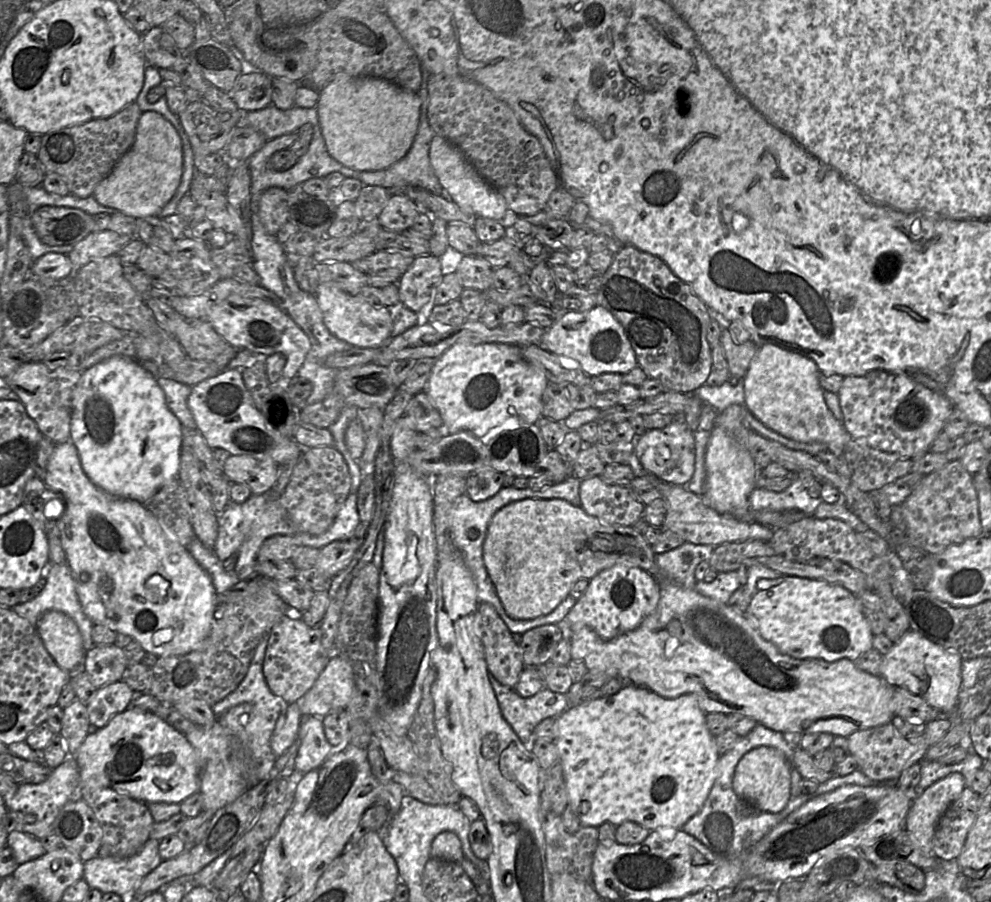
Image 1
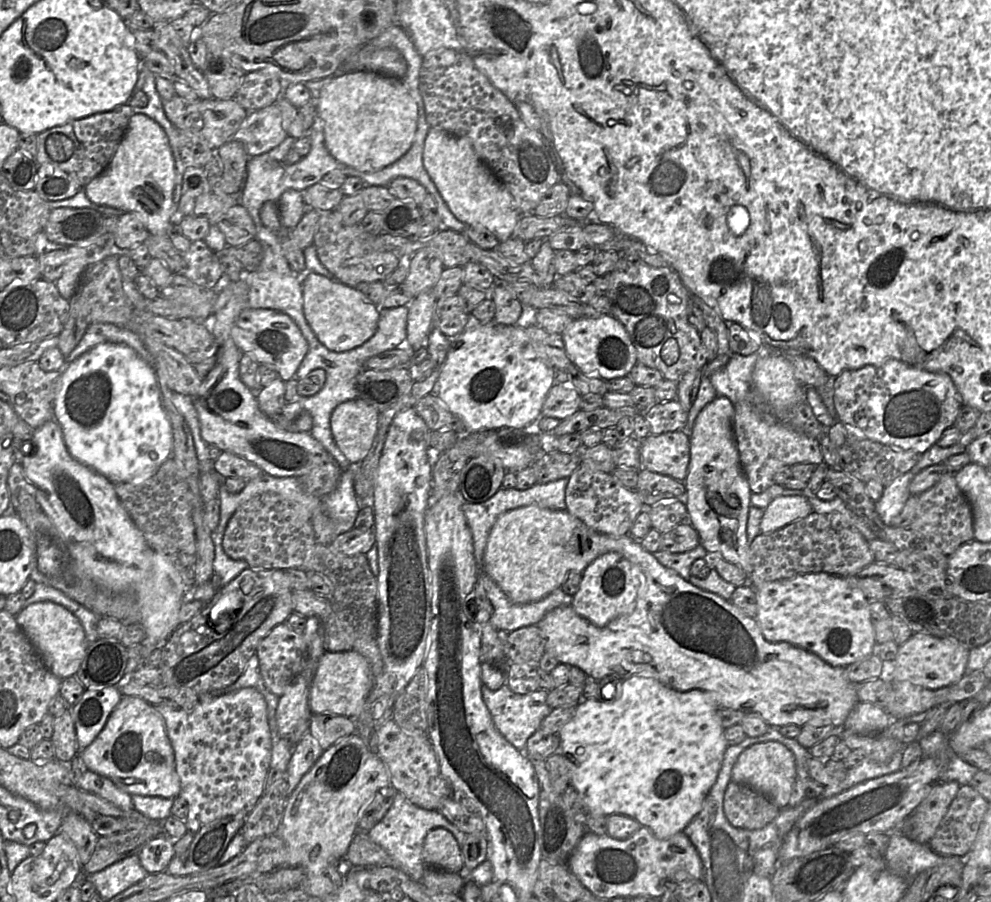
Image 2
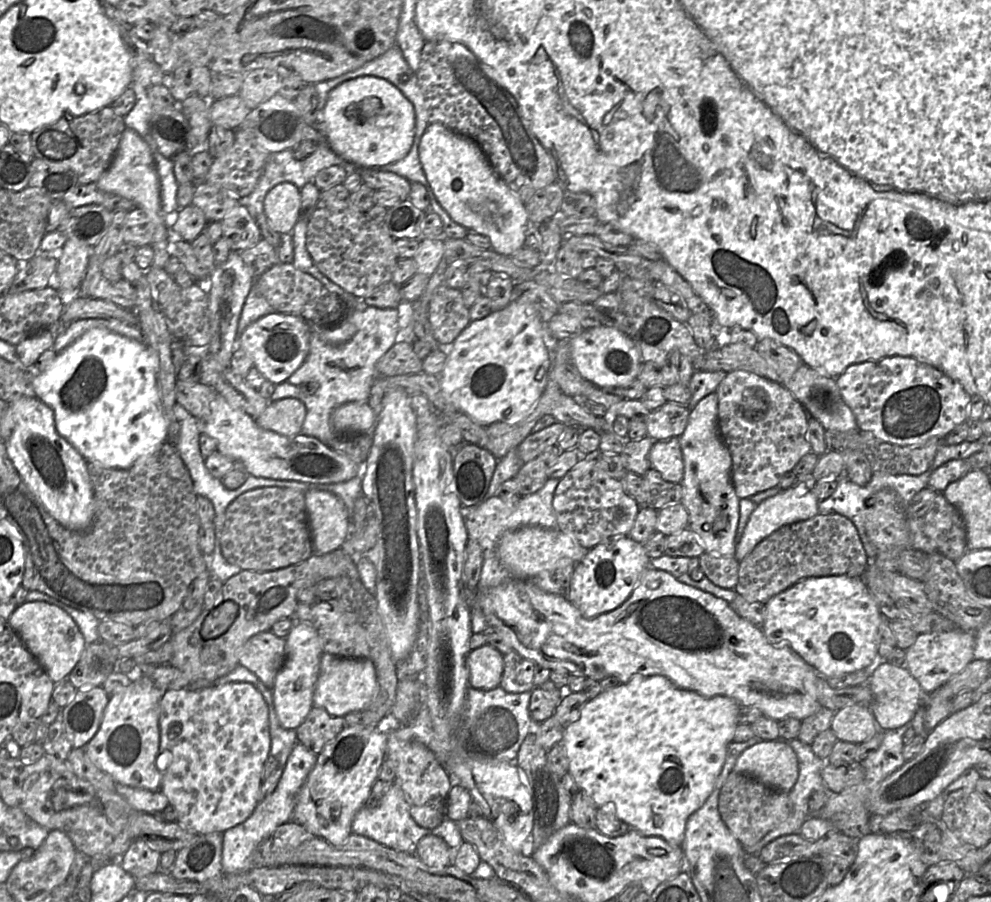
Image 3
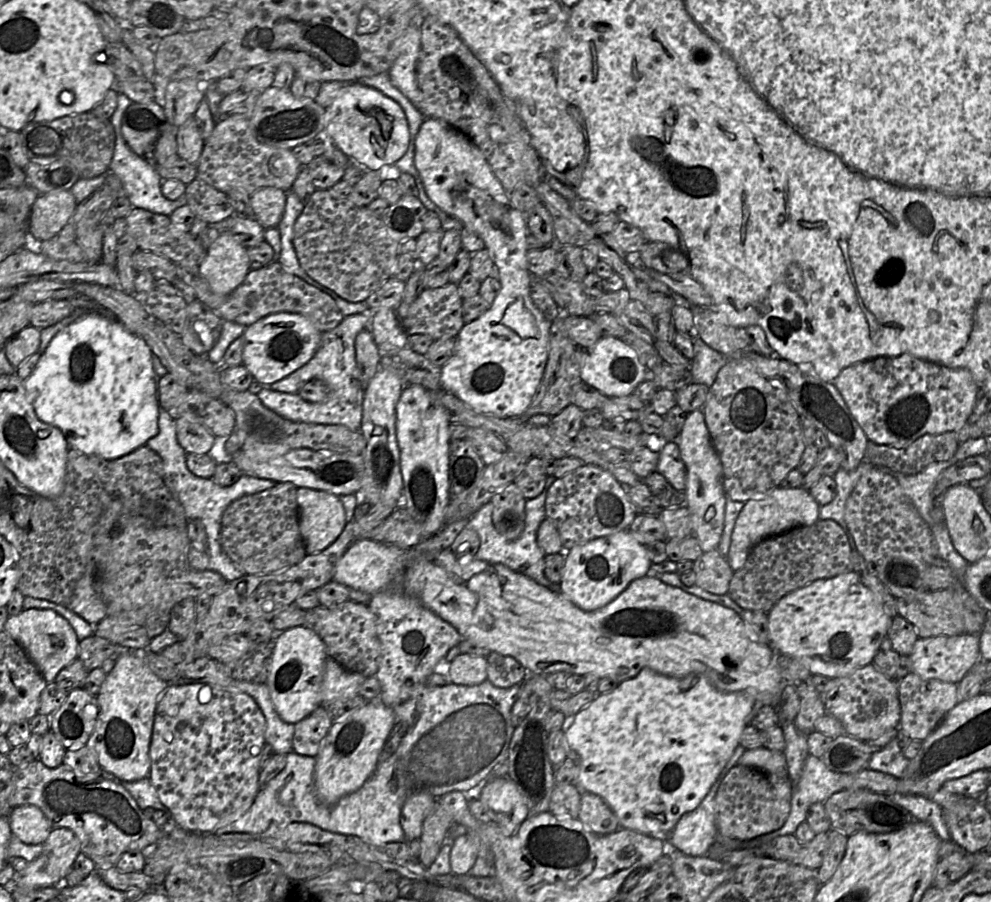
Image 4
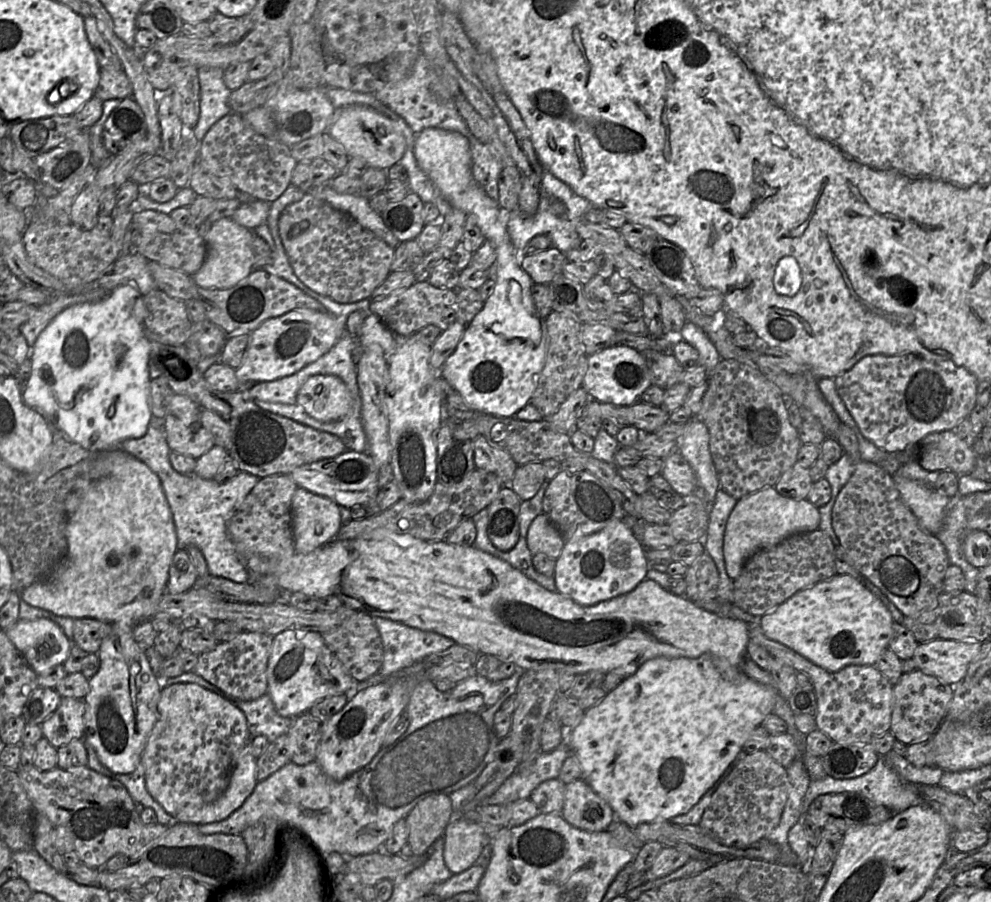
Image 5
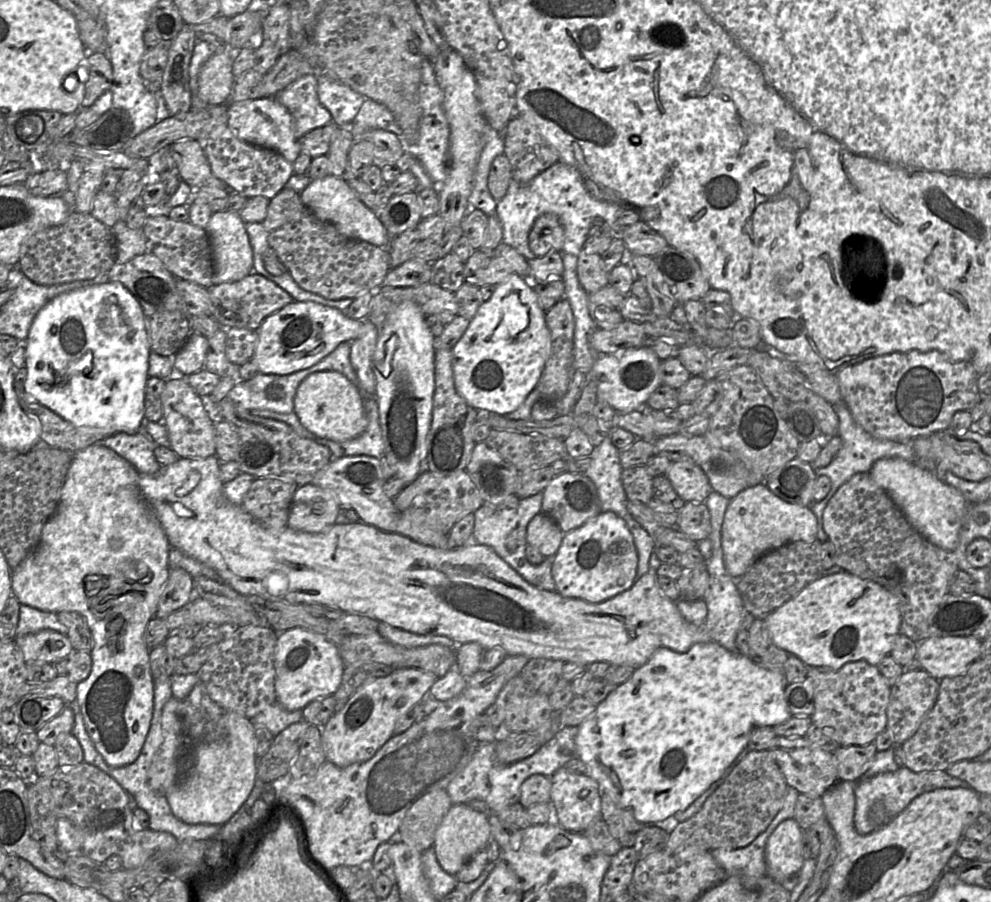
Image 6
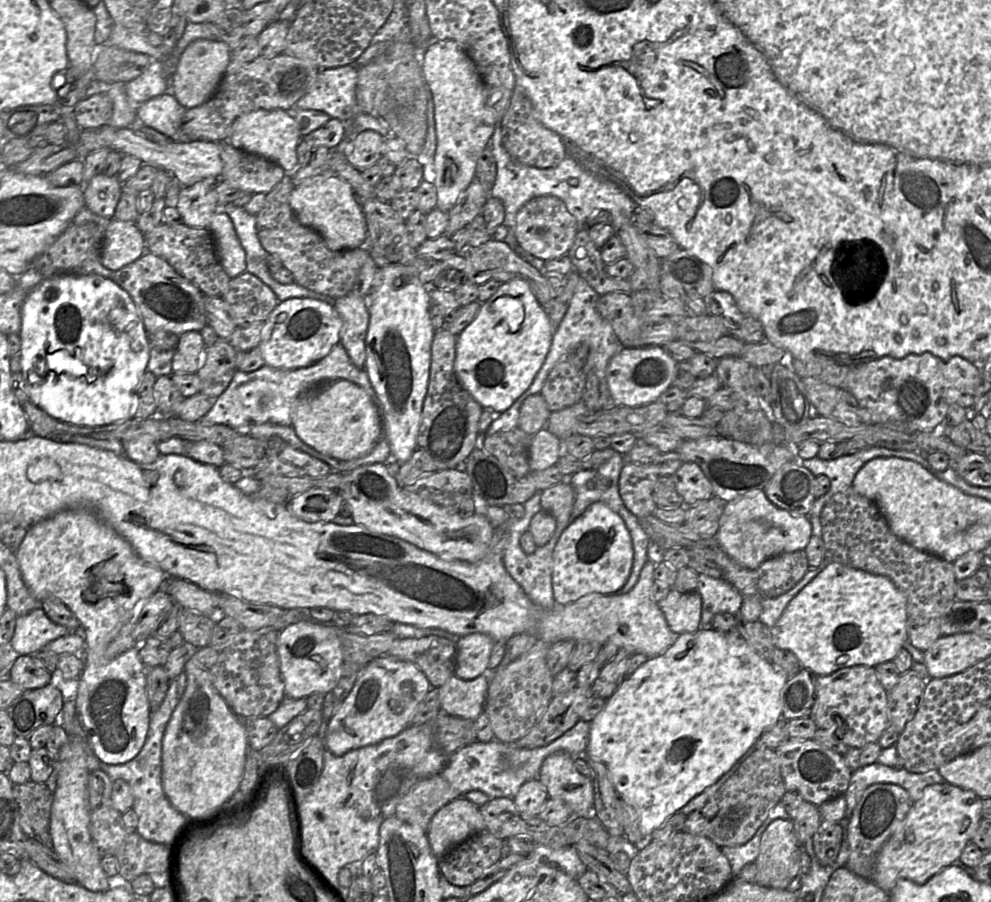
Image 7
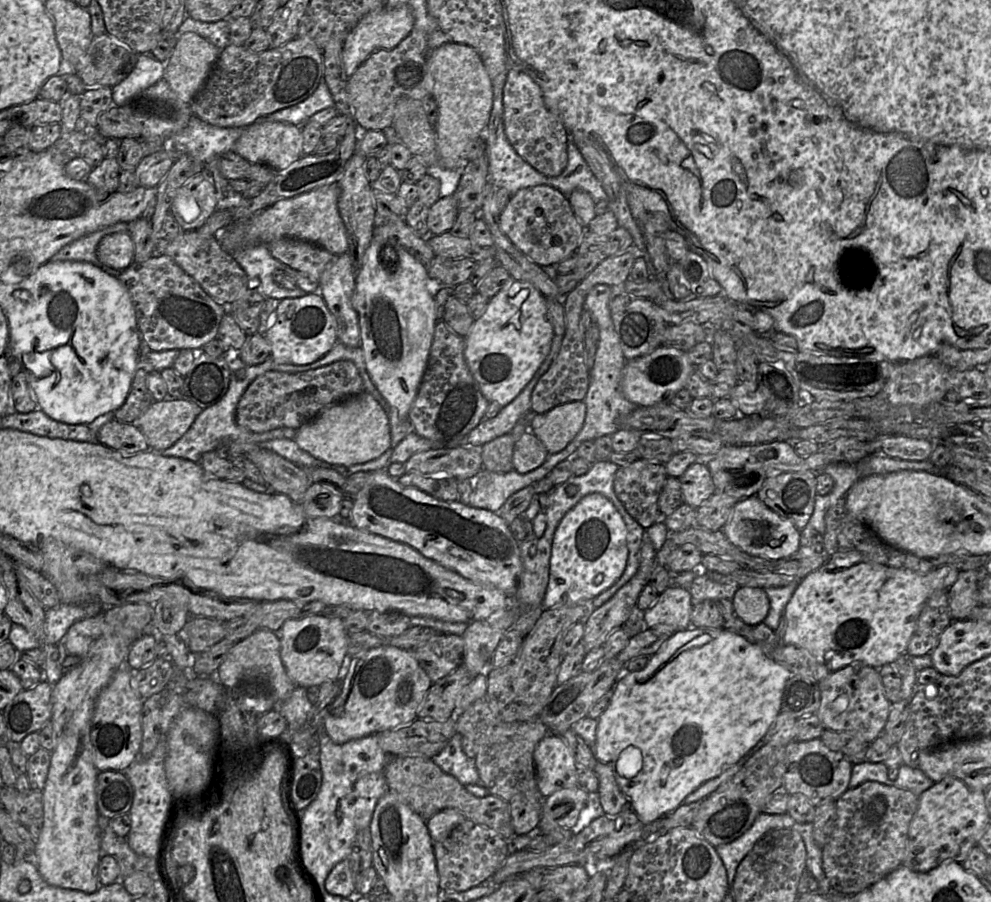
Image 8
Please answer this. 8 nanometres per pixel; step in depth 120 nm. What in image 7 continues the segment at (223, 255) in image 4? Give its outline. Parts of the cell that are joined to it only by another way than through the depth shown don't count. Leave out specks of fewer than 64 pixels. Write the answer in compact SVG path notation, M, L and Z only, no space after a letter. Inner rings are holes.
M219 209L208 227L213 234L221 265L232 279L246 272L246 253L229 215Z

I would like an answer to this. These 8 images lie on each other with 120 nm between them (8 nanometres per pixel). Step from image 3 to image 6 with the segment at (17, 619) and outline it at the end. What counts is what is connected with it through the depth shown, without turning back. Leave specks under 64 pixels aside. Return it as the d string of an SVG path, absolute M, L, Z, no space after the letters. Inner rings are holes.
M51 629L15 637L26 664L54 662L69 657L74 649L67 637Z

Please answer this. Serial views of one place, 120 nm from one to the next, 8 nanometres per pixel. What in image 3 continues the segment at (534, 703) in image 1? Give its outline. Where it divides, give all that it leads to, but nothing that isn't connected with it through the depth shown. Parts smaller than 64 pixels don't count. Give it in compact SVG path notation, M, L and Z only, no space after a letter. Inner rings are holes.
M469 687L459 728L459 741L472 753L486 758L515 762L525 737L540 724L529 713L531 692L508 693L501 687L479 690Z

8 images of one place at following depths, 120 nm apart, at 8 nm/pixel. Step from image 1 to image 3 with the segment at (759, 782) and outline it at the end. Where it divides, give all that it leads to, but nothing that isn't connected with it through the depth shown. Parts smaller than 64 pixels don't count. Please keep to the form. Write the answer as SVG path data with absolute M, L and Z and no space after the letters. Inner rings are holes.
M783 740L762 741L744 750L732 771L789 793L798 778L798 760L793 749Z

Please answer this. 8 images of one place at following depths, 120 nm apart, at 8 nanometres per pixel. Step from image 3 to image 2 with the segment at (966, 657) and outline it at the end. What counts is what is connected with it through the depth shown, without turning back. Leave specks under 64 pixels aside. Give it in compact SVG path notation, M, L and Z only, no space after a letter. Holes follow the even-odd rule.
M914 633L899 646L893 662L893 679L908 681L929 690L937 690L958 682L967 673L970 649L953 638L939 638Z

